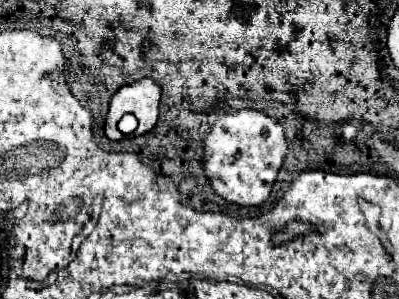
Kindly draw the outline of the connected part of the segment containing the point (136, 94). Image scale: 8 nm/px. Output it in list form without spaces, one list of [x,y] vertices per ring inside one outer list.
[[[144,78],[144,80],[138,80],[134,84],[118,88],[116,94],[110,100],[110,110],[108,110],[108,116],[106,116],[104,134],[110,140],[126,138],[116,128],[118,120],[126,112],[132,112],[138,118],[138,128],[128,138],[148,134],[156,126],[158,104],[160,104],[160,86],[154,80],[150,80],[150,78]]]

